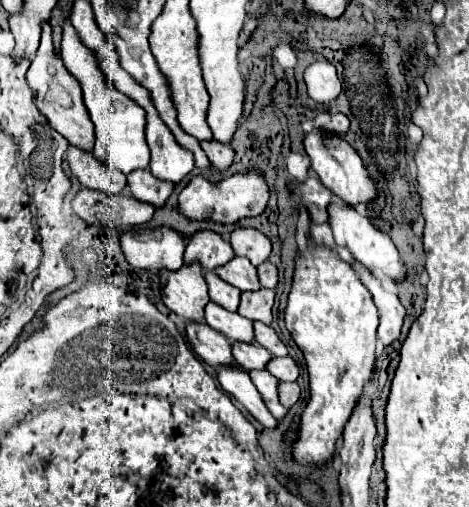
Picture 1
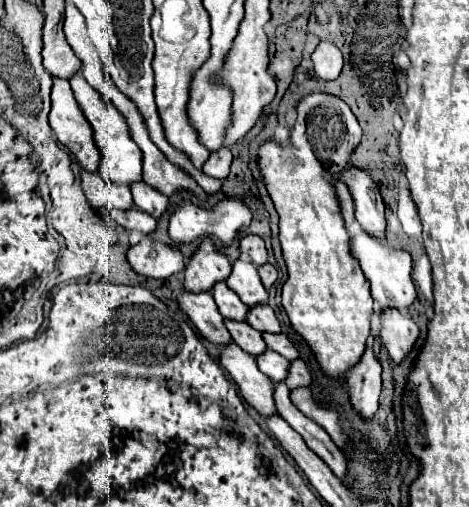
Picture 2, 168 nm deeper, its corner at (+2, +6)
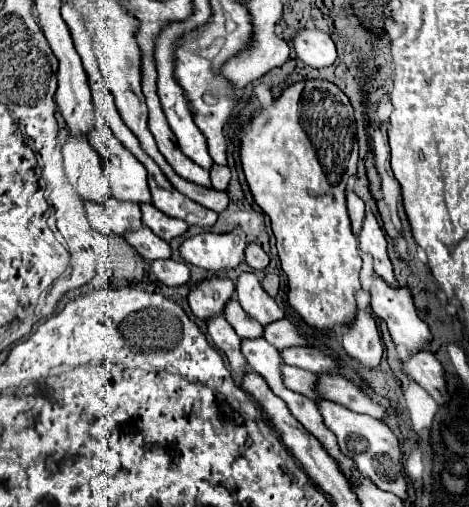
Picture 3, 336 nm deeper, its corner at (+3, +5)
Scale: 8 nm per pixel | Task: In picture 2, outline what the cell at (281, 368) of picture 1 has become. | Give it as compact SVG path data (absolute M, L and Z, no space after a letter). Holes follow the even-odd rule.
M304 360L292 362L292 370L290 370L290 374L288 374L286 386L288 386L290 390L294 390L294 388L298 388L298 386L310 386L310 384L312 384L312 374L310 374L308 366L304 364Z

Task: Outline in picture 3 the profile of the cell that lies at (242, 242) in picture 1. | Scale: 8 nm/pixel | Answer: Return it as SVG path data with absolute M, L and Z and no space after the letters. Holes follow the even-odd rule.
M249 243L247 251L245 251L245 261L255 269L255 271L265 271L265 267L269 265L269 257L263 251L261 245L257 243Z

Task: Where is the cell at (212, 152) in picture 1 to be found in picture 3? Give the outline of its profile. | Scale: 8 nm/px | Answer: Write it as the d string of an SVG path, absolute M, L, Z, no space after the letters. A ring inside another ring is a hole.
M213 163L213 167L211 167L211 185L215 187L215 189L227 189L227 185L229 185L229 179L231 179L231 169L227 167L227 165L217 165L217 163Z

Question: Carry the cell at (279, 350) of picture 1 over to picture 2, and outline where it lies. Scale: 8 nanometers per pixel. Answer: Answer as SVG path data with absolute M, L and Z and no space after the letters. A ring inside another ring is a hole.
M262 334L262 336L264 336L270 350L282 354L288 360L298 358L298 350L296 350L296 346L292 344L292 340L288 336L284 336L284 334Z

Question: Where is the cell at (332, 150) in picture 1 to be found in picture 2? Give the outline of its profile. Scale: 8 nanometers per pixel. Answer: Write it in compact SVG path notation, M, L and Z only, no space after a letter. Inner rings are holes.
M348 166L344 174L340 174L352 192L356 204L356 220L364 228L366 234L372 234L378 240L386 238L386 218L384 218L384 202L376 182L360 168Z

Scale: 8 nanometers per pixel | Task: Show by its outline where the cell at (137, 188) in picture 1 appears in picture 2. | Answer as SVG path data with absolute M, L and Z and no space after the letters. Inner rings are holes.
M136 182L136 186L130 186L134 196L134 206L146 214L150 214L154 220L160 220L162 214L168 212L170 200L164 198L158 190L152 190L152 186L144 186L144 182Z

